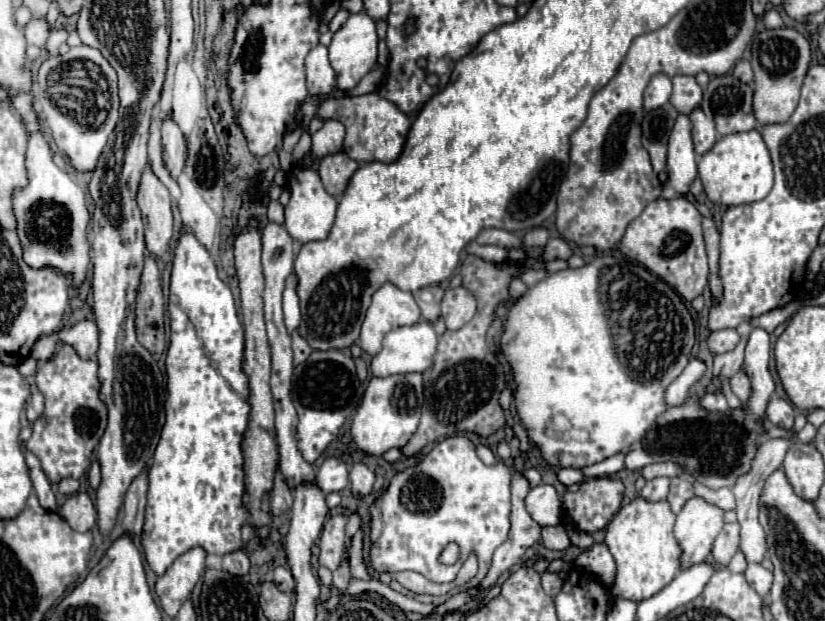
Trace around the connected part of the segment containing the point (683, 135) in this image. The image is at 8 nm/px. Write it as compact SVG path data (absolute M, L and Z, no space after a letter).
M679 115L669 137L667 181L662 185L660 199L675 199L687 195L695 177L697 161L691 141L691 121L687 115Z

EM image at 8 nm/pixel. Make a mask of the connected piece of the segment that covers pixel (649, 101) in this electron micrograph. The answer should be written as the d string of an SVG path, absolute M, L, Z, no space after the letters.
M663 73L653 75L653 79L645 89L645 103L643 103L645 111L663 107L669 101L669 97L671 97L671 79Z

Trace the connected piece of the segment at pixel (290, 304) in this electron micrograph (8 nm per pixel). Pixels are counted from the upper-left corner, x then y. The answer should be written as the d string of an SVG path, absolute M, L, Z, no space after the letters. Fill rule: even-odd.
M291 273L289 279L285 281L283 315L285 315L285 327L287 327L289 333L299 327L301 309L299 309L299 299L297 299L297 275L295 275L295 273Z

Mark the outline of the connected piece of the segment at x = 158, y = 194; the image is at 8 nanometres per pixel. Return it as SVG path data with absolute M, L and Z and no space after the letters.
M149 169L141 177L137 201L143 213L147 249L151 255L161 259L169 253L169 241L173 237L173 211L167 187Z

